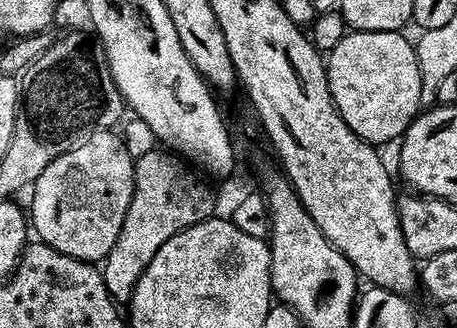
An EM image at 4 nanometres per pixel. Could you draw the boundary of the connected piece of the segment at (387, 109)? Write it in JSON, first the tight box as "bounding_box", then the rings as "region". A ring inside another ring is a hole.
{"bounding_box":[327,30,421,144],"region":[[[355,30],[346,32],[343,40],[328,51],[327,69],[329,71],[329,91],[341,119],[361,139],[370,144],[400,139],[413,123],[421,105],[421,73],[417,63],[417,52],[412,41],[405,39],[404,33],[392,30]]]}

